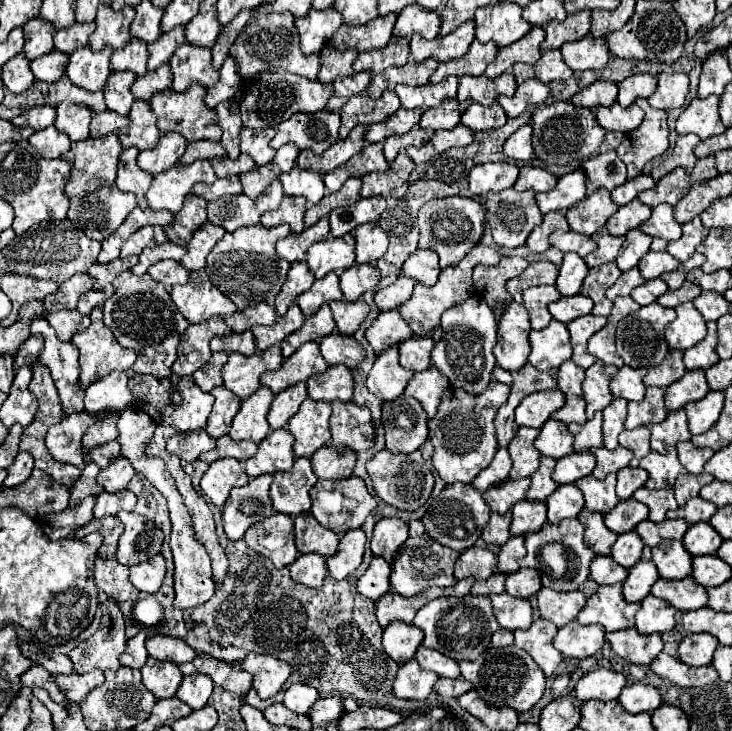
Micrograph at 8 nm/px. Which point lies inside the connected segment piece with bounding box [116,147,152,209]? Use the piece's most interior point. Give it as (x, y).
(131, 178)

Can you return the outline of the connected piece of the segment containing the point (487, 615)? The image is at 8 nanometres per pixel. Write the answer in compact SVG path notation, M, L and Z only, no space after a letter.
M438 597L426 603L414 617L414 625L424 631L422 645L448 655L454 661L474 661L490 643L494 631L498 631L496 617L492 613L490 597Z

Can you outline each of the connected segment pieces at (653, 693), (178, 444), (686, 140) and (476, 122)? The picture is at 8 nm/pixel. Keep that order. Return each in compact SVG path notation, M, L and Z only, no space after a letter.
M632 683L622 689L622 695L618 697L622 707L628 713L652 713L662 705L662 697L656 687L644 685L644 683Z
M204 429L192 431L190 435L176 433L166 445L166 449L184 463L194 463L200 457L200 453L210 451L214 447L216 447L216 441L210 439L210 435L206 435Z
M682 135L678 141L676 141L676 147L674 147L674 153L670 157L666 157L658 167L652 169L652 177L654 181L660 181L666 173L682 167L686 171L690 171L696 163L696 157L694 157L694 147L700 143L698 135Z
M472 103L462 115L462 125L470 127L472 131L488 131L488 129L504 127L506 119L508 117L498 103L494 103L490 107L484 107L480 103Z

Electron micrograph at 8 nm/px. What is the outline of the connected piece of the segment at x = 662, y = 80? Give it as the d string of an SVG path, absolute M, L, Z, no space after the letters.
M658 73L656 93L648 99L654 109L674 109L682 107L688 93L686 73Z

